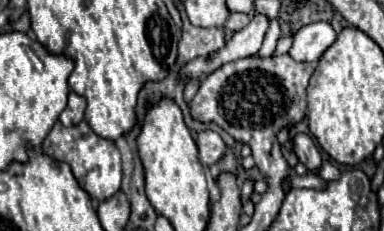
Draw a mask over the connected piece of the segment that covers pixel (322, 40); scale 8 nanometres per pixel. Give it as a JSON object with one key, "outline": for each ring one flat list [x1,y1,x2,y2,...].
{"outline":[[314,22,294,32,294,44,288,54,298,62,316,64,336,38,338,36,328,22]]}

